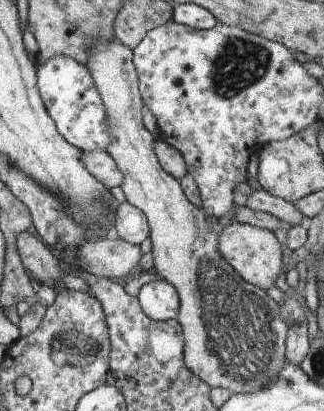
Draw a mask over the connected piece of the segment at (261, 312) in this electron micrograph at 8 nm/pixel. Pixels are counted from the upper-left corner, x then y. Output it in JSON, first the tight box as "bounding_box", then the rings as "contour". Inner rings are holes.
{"bounding_box":[87,40,291,394],"contour":[[[117,40],[107,44],[93,43],[87,67],[107,109],[111,138],[114,141],[106,152],[123,172],[124,182],[120,186],[125,199],[145,214],[150,227],[154,267],[159,277],[174,285],[181,298],[177,320],[182,324],[185,334],[186,365],[211,388],[228,389],[232,394],[250,394],[260,389],[267,389],[268,385],[282,375],[283,369],[291,364],[287,359],[290,327],[283,317],[283,305],[279,305],[279,301],[273,300],[260,287],[246,282],[230,266],[215,245],[217,239],[220,239],[215,225],[209,223],[203,211],[186,196],[181,181],[161,169],[162,165],[159,165],[159,161],[155,159],[153,135],[145,129],[141,121],[144,101],[141,101],[142,93],[139,93],[141,82],[137,81],[138,70],[134,64],[134,50]]]}

